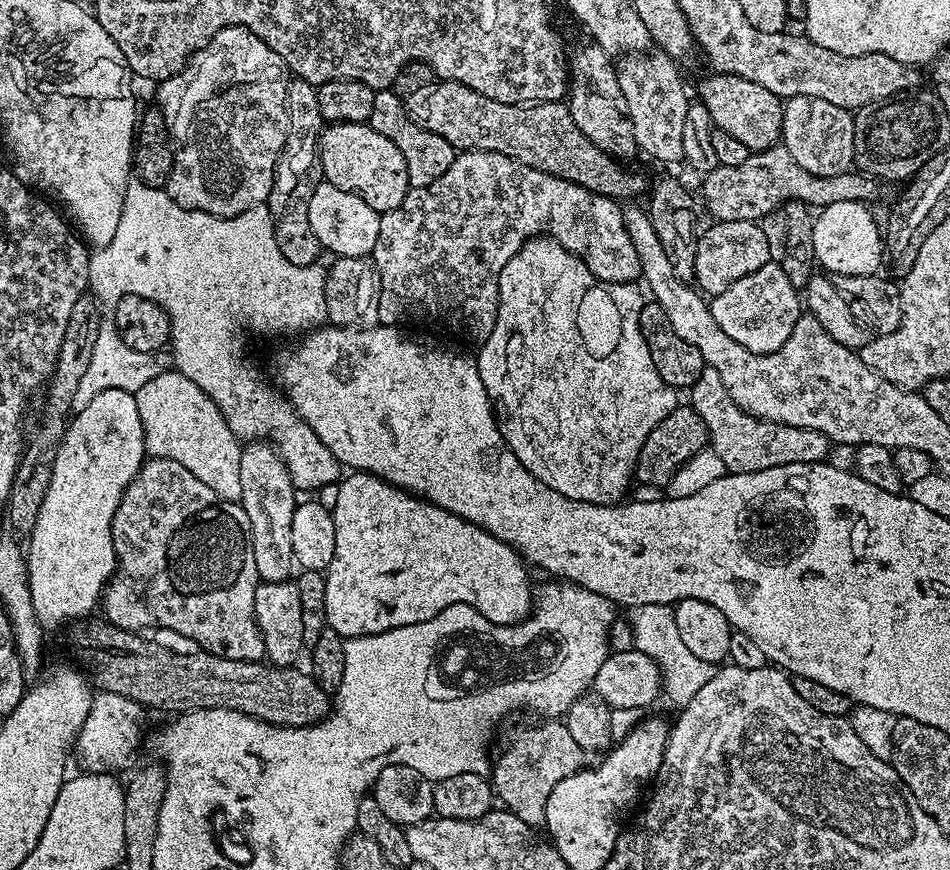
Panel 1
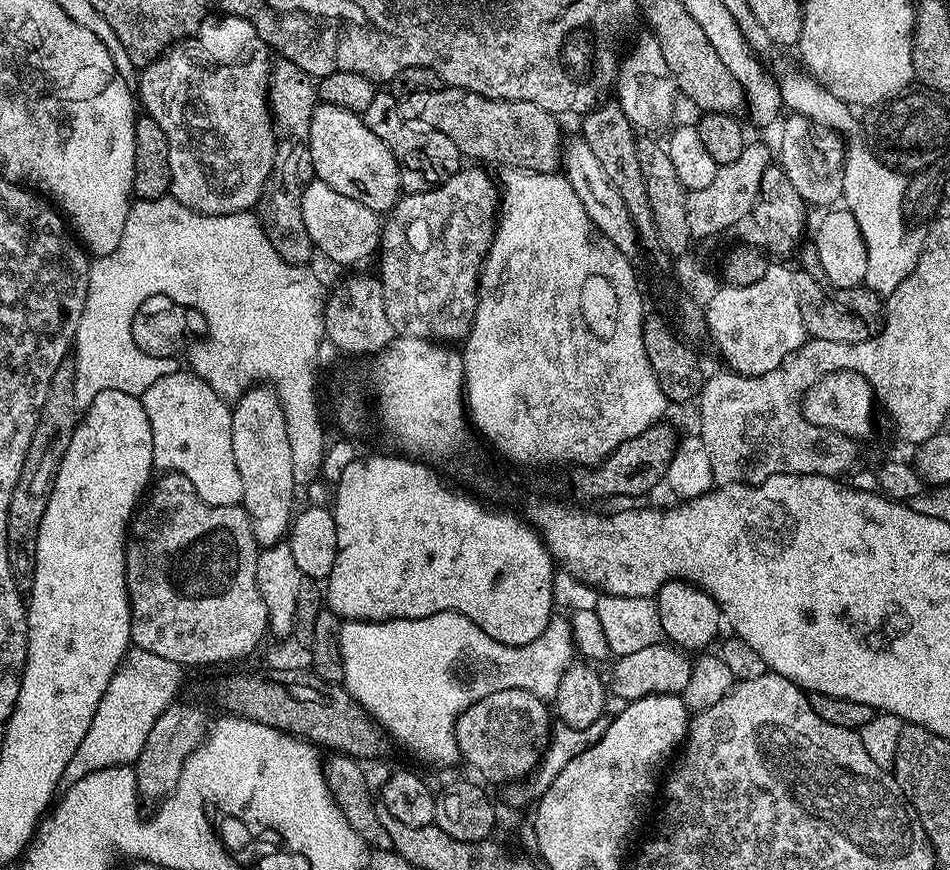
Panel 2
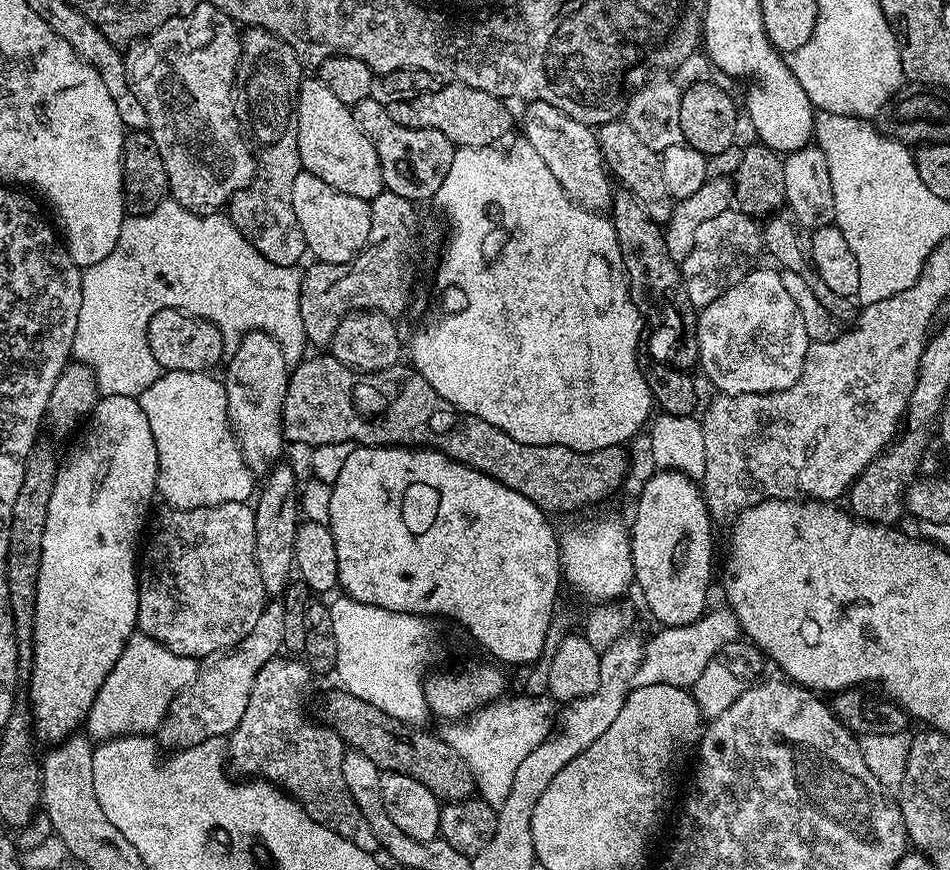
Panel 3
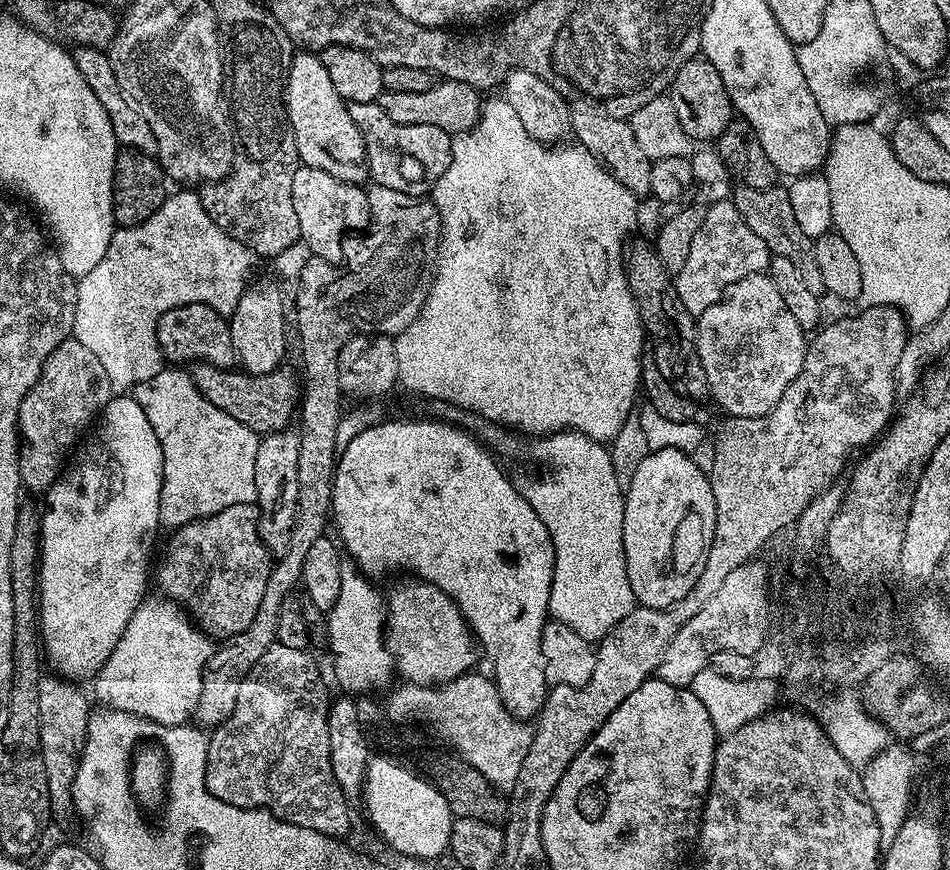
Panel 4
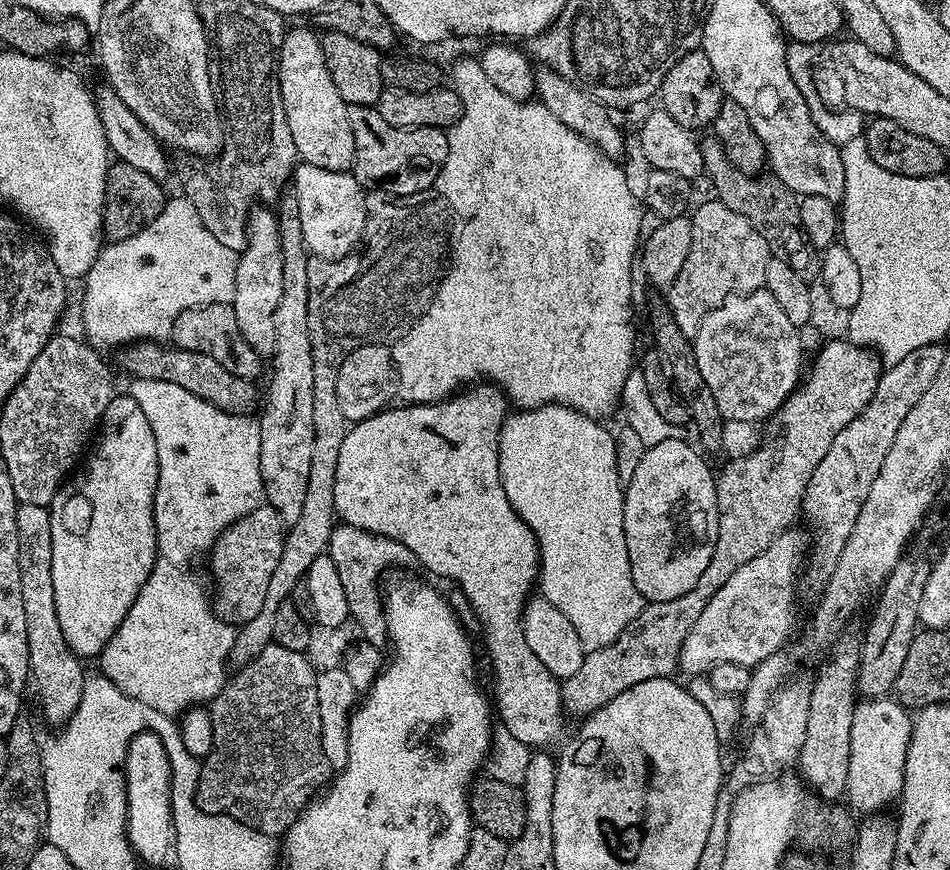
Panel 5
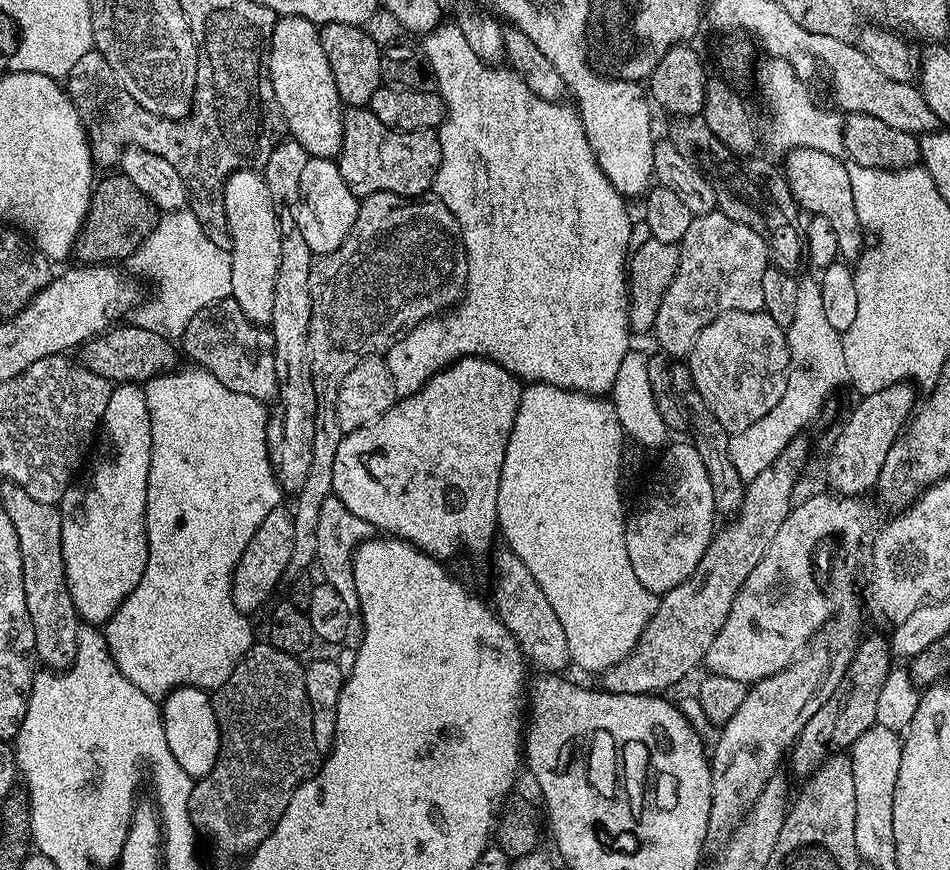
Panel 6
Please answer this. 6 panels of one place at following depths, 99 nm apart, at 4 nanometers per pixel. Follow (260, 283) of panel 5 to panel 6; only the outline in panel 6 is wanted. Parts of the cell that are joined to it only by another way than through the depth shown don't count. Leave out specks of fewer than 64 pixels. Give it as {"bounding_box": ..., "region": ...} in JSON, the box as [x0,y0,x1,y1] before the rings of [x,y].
{"bounding_box":[224,168,282,326],"region":[[[241,168],[224,184],[224,209],[230,237],[232,269],[231,299],[242,306],[242,314],[251,324],[268,326],[274,314],[274,278],[278,278],[278,258],[282,258],[280,220],[263,175],[251,168]]]}

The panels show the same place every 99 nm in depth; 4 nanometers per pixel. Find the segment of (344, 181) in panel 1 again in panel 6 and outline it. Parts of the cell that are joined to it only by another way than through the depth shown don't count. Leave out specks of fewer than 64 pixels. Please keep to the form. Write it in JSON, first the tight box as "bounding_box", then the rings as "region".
{"bounding_box":[266,16,344,160],"region":[[[301,16],[279,17],[272,31],[266,59],[270,82],[274,86],[274,98],[278,98],[278,106],[284,115],[287,135],[300,143],[302,150],[306,150],[309,157],[317,156],[323,160],[339,157],[344,133],[344,112],[338,86],[334,86],[334,74],[330,70],[330,62],[326,62],[326,50],[322,50],[320,28]]]}

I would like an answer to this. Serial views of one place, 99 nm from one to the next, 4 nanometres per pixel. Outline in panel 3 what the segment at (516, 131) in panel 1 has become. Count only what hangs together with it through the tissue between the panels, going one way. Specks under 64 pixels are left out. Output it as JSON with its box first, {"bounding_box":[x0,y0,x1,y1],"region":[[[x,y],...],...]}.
{"bounding_box":[387,83,512,148],"region":[[[445,83],[444,88],[433,87],[409,100],[398,100],[387,105],[388,112],[398,121],[411,128],[438,130],[450,138],[454,146],[462,148],[486,148],[495,145],[508,132],[512,116],[503,99],[491,96],[465,84]]]}

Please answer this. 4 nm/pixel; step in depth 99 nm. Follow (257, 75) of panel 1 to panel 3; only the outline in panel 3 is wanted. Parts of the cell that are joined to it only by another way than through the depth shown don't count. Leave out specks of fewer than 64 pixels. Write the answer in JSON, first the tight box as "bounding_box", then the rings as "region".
{"bounding_box":[130,2,257,214],"region":[[[201,2],[192,12],[183,16],[176,16],[170,22],[166,22],[151,36],[143,41],[140,53],[130,60],[130,83],[138,102],[146,110],[148,119],[147,131],[151,132],[154,143],[158,146],[158,154],[162,154],[162,166],[166,166],[166,178],[168,179],[168,191],[171,199],[177,200],[186,210],[201,214],[212,214],[223,209],[238,190],[247,188],[256,174],[257,157],[248,149],[244,136],[240,133],[240,124],[236,121],[236,108],[232,105],[232,87],[236,84],[236,67],[240,64],[240,52],[242,53],[242,32],[236,21],[230,19],[225,12],[218,10],[211,2]]]}

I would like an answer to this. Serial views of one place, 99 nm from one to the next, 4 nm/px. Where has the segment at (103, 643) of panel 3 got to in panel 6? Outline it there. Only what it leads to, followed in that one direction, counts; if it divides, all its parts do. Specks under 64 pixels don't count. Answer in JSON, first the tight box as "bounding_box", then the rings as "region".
{"bounding_box":[58,384,152,626],"region":[[[118,384],[113,387],[110,400],[106,405],[103,418],[99,422],[98,443],[95,445],[96,461],[92,464],[92,469],[85,474],[84,480],[77,479],[65,490],[64,497],[58,503],[60,509],[60,521],[62,522],[62,558],[64,559],[64,577],[68,593],[74,606],[76,615],[88,626],[103,626],[108,623],[108,619],[115,614],[118,606],[142,582],[142,570],[146,570],[146,558],[148,557],[148,539],[146,538],[146,490],[148,489],[148,471],[152,461],[152,431],[150,430],[150,410],[146,406],[144,389],[138,384]]]}

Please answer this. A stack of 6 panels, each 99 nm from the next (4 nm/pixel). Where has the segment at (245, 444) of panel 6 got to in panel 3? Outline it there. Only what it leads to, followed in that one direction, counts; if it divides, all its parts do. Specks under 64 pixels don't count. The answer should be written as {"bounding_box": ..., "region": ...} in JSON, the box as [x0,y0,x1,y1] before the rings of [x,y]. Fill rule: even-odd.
{"bounding_box":[86,370,254,742],"region":[[[164,370],[138,398],[158,446],[156,490],[172,510],[248,502],[254,496],[254,473],[246,466],[228,421],[226,390],[210,377],[208,372]],[[134,634],[126,642],[114,670],[106,674],[102,690],[94,698],[86,717],[86,732],[93,741],[103,742],[117,736],[143,736],[159,729],[168,712],[170,702],[190,682],[194,682],[197,657],[174,654],[154,638]]]}

